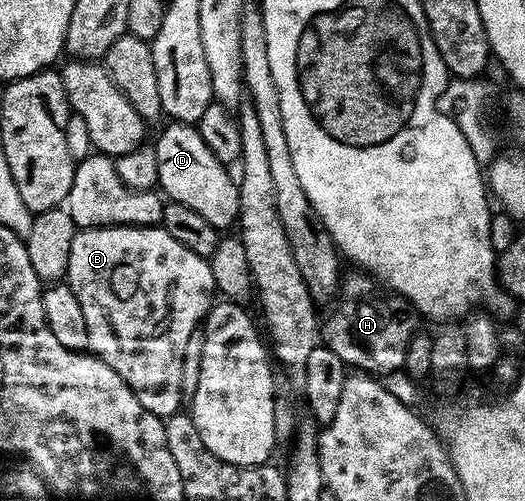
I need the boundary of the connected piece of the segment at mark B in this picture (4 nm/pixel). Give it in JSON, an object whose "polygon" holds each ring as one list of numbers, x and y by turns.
{"polygon":[[161,225,156,227,83,227,75,230,74,233,72,253,68,253,65,282,70,284,72,293,76,293,76,301,80,301,80,309,84,309,84,321,88,321,89,350,98,358,103,359,134,390,134,395,140,401,142,410,157,415,163,421,172,415,179,414,178,406,182,407,184,403,181,397,184,349,188,349,188,337,192,337,192,333,199,330,206,314,216,302,216,288,209,258,197,255,192,249,180,245,180,241,176,241,176,237,172,237,172,233,165,231]]}

